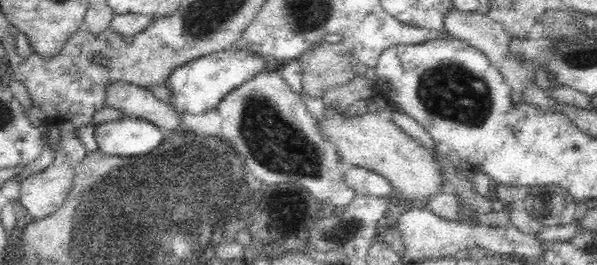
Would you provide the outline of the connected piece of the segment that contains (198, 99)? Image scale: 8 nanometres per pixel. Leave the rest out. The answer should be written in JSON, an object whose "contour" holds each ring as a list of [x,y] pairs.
{"contour":[[[235,45],[231,49],[221,49],[218,52],[201,56],[190,63],[183,64],[183,67],[171,73],[171,84],[167,88],[171,89],[175,96],[169,100],[170,106],[179,111],[181,122],[184,115],[203,115],[208,112],[217,111],[219,102],[235,88],[241,84],[253,80],[260,72],[268,70],[269,62],[265,60],[261,53],[255,50],[238,50]]]}

